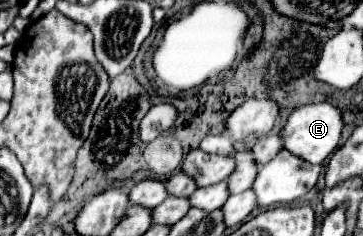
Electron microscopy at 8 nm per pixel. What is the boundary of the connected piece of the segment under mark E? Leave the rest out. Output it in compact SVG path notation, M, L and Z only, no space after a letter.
M311 103L293 109L279 135L283 137L283 149L293 153L295 157L307 163L323 163L323 159L327 159L337 149L341 141L341 131L343 131L343 119L337 107L329 103Z

